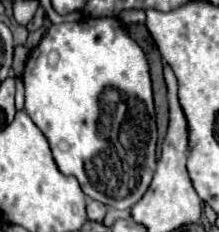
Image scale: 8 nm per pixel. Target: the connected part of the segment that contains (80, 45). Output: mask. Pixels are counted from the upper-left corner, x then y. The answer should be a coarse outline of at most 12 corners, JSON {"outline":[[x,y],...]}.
{"outline":[[116,17],[50,25],[26,113],[90,199],[156,167],[146,55]]}

